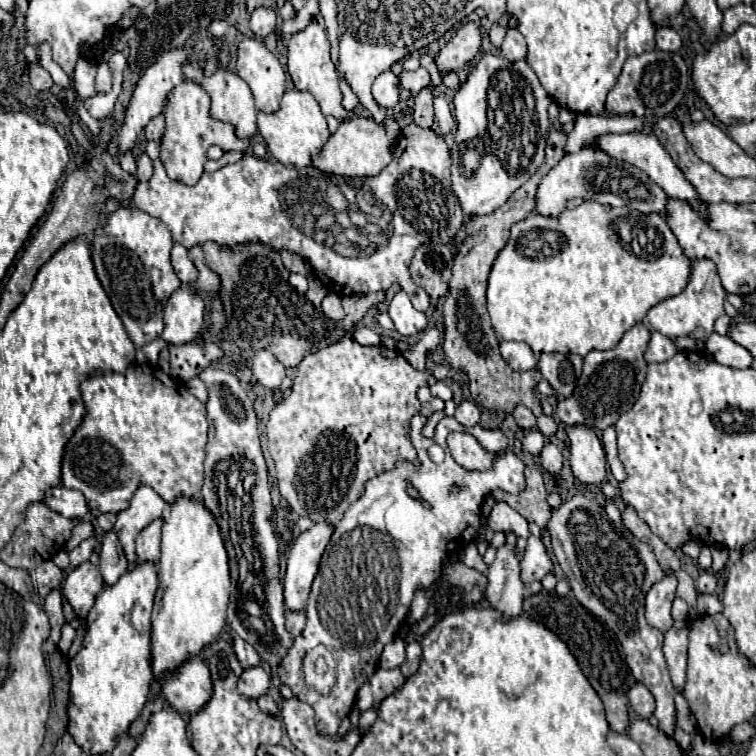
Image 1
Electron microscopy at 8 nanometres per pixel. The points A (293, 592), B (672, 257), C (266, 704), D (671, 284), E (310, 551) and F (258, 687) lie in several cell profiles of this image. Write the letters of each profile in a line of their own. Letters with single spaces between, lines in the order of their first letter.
A E
B D
C
F

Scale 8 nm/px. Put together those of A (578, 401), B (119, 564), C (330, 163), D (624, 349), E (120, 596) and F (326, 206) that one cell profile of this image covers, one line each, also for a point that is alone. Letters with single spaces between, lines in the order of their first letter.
A D
B
C
E
F

